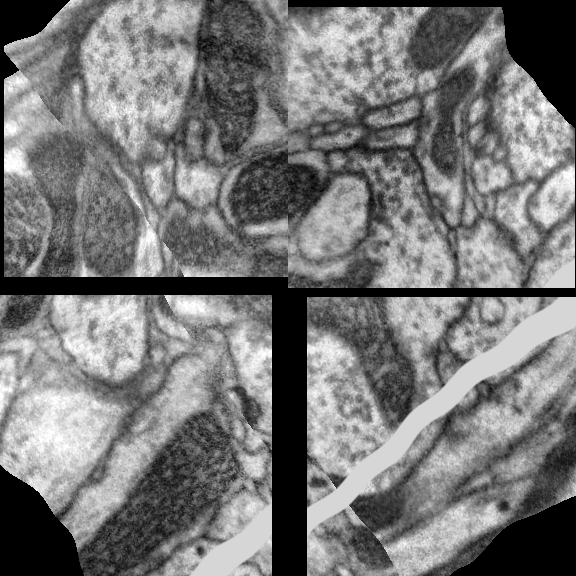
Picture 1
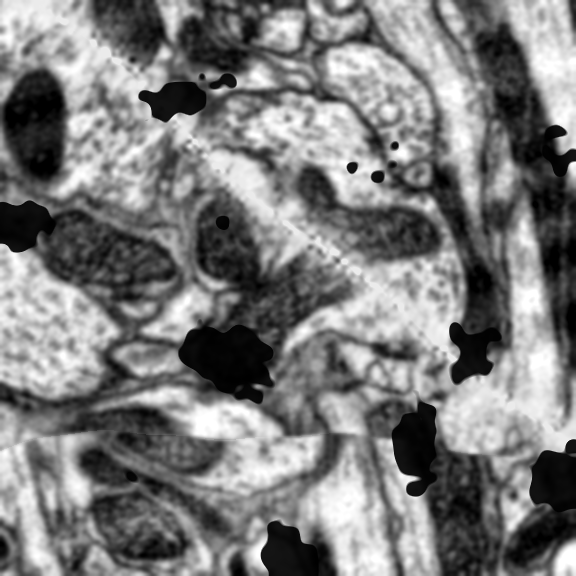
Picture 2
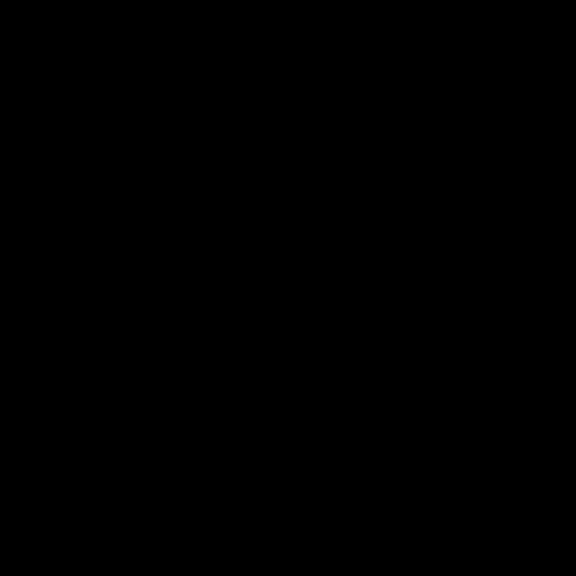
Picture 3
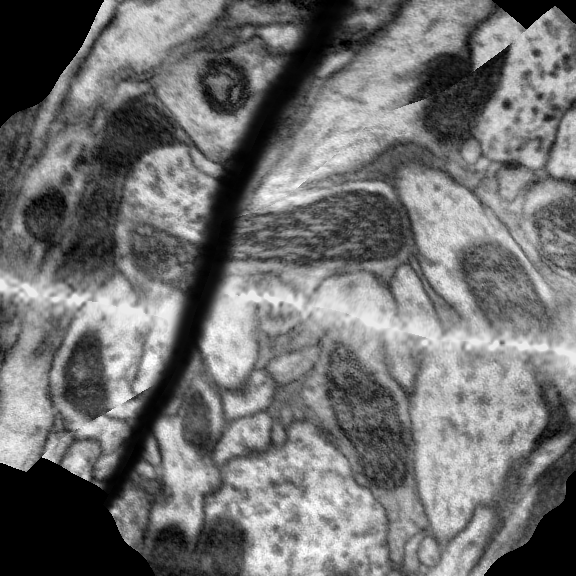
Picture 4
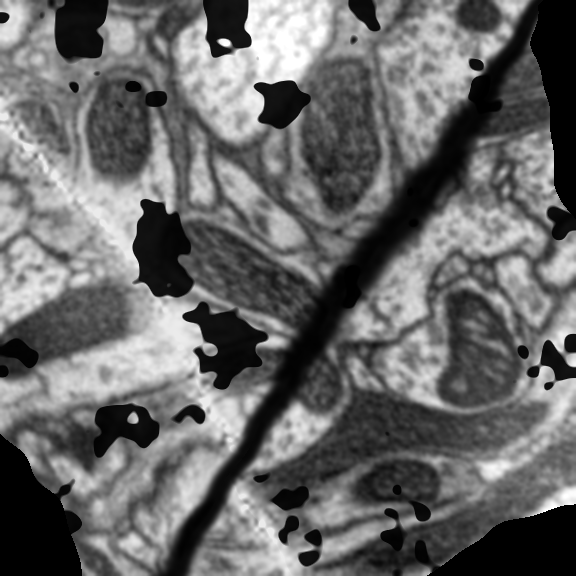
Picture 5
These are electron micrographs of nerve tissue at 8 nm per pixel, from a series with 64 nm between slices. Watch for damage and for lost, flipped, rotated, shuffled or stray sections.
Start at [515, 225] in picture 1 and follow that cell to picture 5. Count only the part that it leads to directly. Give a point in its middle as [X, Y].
[518, 279]

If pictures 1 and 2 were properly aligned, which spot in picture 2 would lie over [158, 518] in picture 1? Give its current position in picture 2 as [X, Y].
[463, 505]

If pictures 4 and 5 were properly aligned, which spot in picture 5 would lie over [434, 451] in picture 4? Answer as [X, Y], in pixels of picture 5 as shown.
[283, 68]

